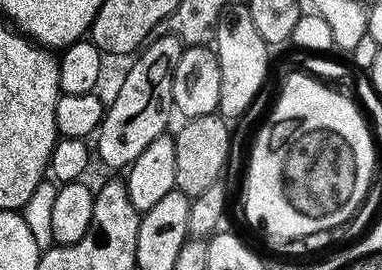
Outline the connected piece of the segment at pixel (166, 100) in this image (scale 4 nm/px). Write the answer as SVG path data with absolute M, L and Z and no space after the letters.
M174 35L159 36L155 41L148 40L134 58L136 61L132 63L131 70L124 75L123 82L119 85L119 94L109 101L103 124L97 130L97 157L109 168L130 166L131 162L137 159L137 155L141 155L141 151L145 151L145 147L153 143L153 139L168 132L167 124L171 121L171 113L173 114L173 71L184 48L183 42Z

